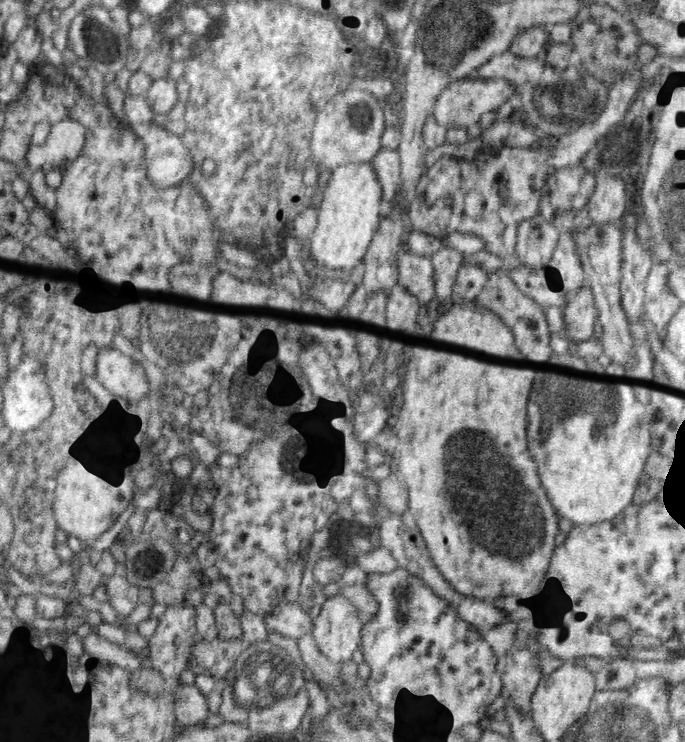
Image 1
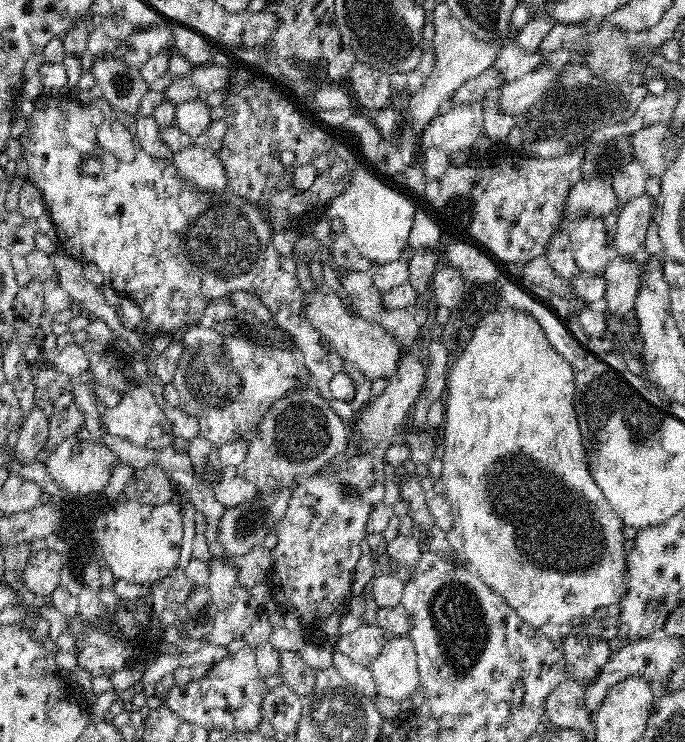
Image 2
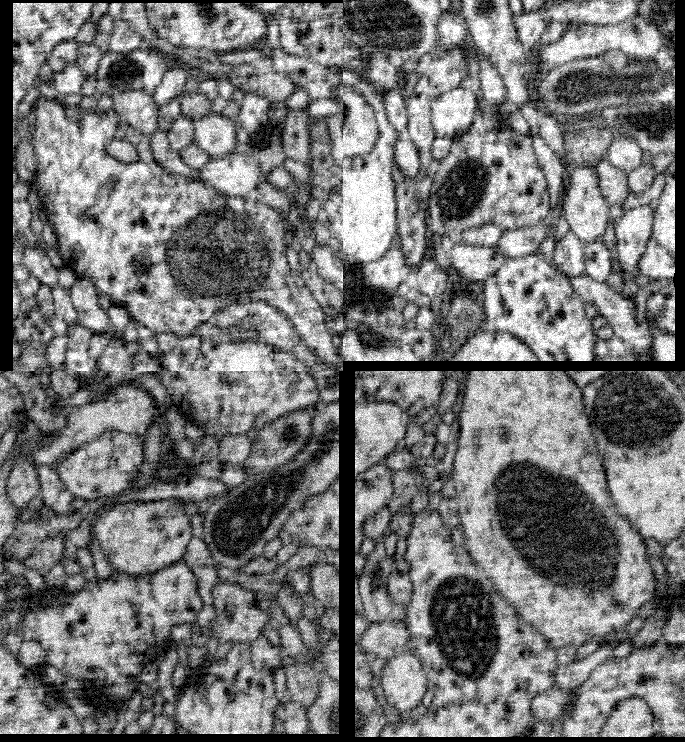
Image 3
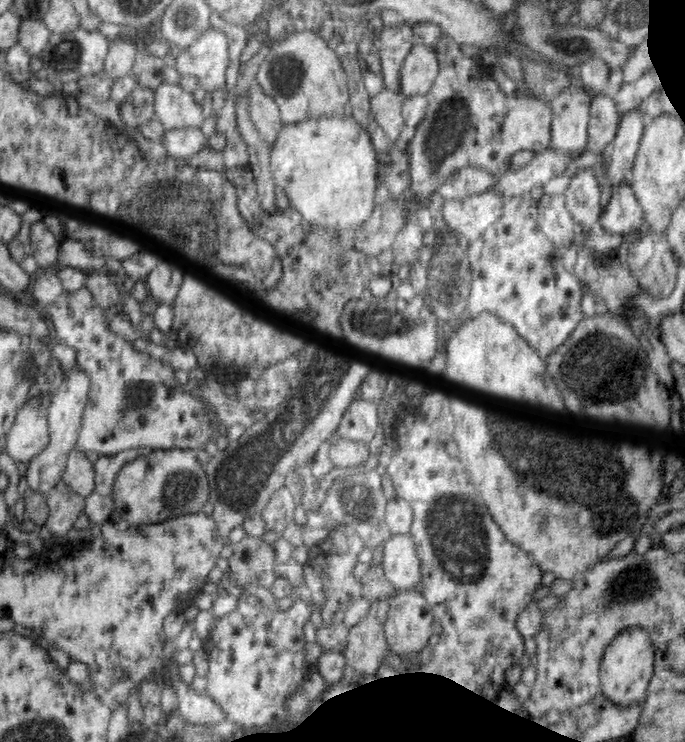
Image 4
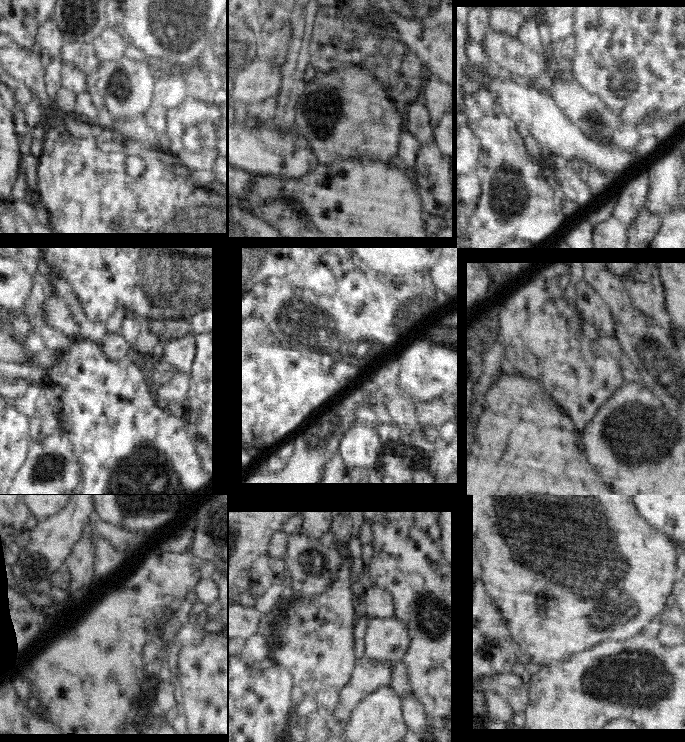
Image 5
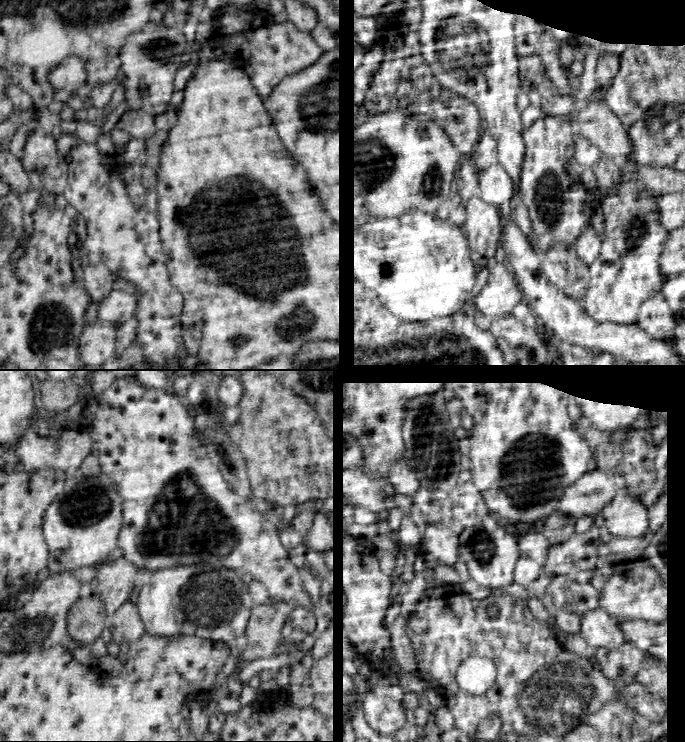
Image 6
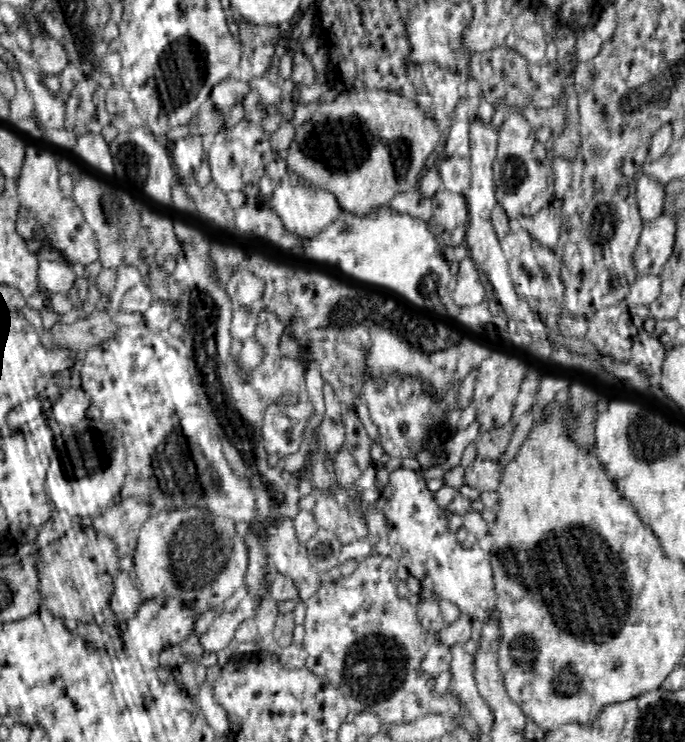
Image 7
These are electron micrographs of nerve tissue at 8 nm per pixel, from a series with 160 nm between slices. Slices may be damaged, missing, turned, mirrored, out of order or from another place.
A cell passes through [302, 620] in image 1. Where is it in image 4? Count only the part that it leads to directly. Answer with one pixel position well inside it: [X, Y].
[401, 566]

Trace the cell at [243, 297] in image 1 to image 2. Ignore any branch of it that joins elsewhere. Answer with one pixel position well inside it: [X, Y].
[370, 349]

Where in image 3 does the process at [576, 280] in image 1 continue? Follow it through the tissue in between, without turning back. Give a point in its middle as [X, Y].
[587, 213]

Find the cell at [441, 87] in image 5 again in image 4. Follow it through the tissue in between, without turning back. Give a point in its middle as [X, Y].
[394, 43]

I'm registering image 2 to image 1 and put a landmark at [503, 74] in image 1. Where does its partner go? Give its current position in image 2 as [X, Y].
[502, 87]

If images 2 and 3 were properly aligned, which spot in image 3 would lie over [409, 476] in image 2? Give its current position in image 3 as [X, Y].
[415, 477]

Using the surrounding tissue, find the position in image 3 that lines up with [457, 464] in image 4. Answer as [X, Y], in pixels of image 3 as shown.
[464, 545]

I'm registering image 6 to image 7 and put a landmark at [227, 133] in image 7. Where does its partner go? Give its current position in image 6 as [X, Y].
[576, 533]

